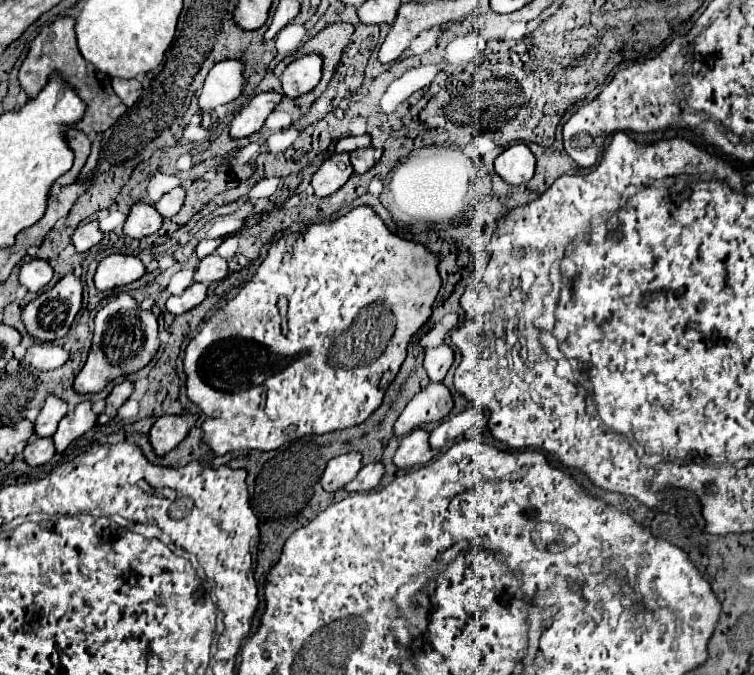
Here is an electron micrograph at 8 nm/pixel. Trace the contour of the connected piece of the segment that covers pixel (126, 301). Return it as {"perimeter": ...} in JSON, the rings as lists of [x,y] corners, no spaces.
{"perimeter":[[[126,292],[110,300],[94,318],[94,340],[88,352],[84,368],[74,380],[78,394],[94,394],[106,388],[106,384],[118,376],[138,372],[156,356],[160,346],[158,340],[158,318],[152,310],[142,310],[140,304]]]}

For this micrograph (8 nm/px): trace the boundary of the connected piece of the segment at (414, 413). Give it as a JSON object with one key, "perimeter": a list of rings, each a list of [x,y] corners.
{"perimeter":[[[428,384],[422,392],[418,392],[400,418],[394,424],[394,436],[402,438],[410,434],[412,430],[420,428],[422,424],[428,422],[438,422],[444,420],[454,406],[450,390],[444,384]]]}

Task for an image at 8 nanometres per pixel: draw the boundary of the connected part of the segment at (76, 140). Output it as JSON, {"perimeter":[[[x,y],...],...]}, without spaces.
{"perimeter":[[[76,128],[70,130],[70,146],[72,146],[76,158],[74,158],[72,170],[66,172],[62,178],[58,178],[58,184],[60,184],[60,186],[70,184],[70,182],[76,182],[78,174],[82,172],[82,168],[84,168],[88,156],[90,156],[90,138],[88,138],[82,130],[76,130]]]}

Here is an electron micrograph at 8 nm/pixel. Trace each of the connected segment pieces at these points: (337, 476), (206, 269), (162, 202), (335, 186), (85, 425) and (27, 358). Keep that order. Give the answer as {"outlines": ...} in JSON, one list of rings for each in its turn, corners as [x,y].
{"outlines":[[[[350,452],[336,456],[328,462],[324,474],[322,474],[322,488],[326,492],[334,492],[338,488],[344,488],[350,480],[356,478],[358,470],[362,468],[362,454],[360,452]]],[[[210,254],[210,256],[206,256],[206,258],[200,260],[200,264],[196,268],[194,280],[196,282],[212,284],[216,280],[224,280],[228,274],[230,274],[228,262],[222,256],[218,256],[218,254]]],[[[178,186],[178,188],[170,190],[168,194],[164,194],[164,196],[154,204],[154,208],[156,208],[164,218],[172,218],[172,216],[176,216],[176,214],[180,212],[180,208],[182,208],[182,204],[184,204],[184,194],[186,194],[186,190],[184,190],[182,186]]],[[[334,154],[330,156],[322,168],[312,176],[312,186],[314,186],[314,194],[324,198],[330,196],[334,192],[338,192],[348,178],[354,174],[352,164],[348,154]]],[[[80,402],[72,412],[68,412],[62,418],[56,434],[52,436],[56,450],[64,452],[76,438],[92,430],[96,422],[98,422],[98,414],[92,410],[92,402]]],[[[36,342],[24,354],[24,362],[42,372],[60,368],[62,364],[66,364],[68,358],[70,358],[70,354],[62,346],[52,346],[52,344],[44,344],[44,342]]]]}

